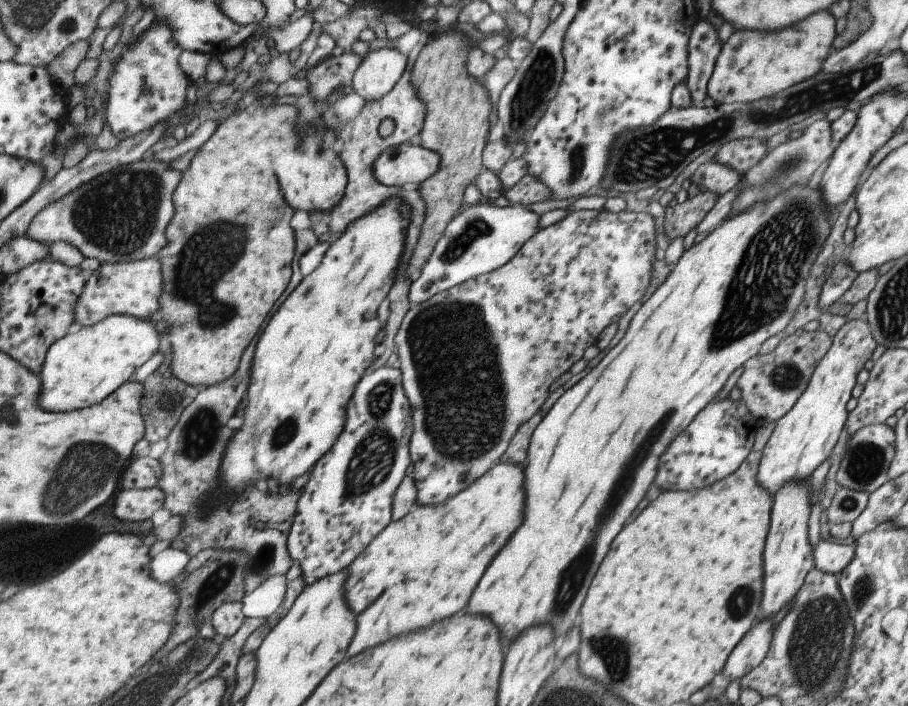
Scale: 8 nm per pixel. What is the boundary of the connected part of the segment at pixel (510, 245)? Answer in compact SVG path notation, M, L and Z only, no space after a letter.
M483 200L461 210L434 246L430 258L421 268L420 277L411 284L409 302L422 303L439 292L510 262L524 243L540 230L538 225L541 217L542 214L524 208L521 204L499 207Z

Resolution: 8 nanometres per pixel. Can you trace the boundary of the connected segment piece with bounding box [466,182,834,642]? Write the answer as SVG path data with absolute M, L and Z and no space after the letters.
M809 182L804 186L796 184L786 192L774 196L770 202L758 202L752 208L746 208L746 212L730 213L714 230L704 235L704 240L684 251L678 264L674 266L664 283L654 290L650 298L642 304L636 316L632 318L632 322L626 330L626 336L578 384L574 384L570 390L566 390L564 396L550 408L550 412L546 413L546 418L536 426L532 440L530 440L530 448L528 448L526 476L524 476L526 512L524 512L522 526L514 532L514 536L508 540L508 544L498 552L498 556L486 568L482 580L478 582L478 588L472 592L472 598L468 602L468 608L466 608L468 614L482 614L482 616L490 618L494 622L494 626L498 626L498 630L502 632L502 638L506 638L508 642L516 640L518 634L522 634L524 630L538 626L538 624L550 624L554 628L554 636L559 641L579 621L579 612L585 599L584 596L586 596L586 590L588 590L594 574L598 572L600 562L604 560L606 552L610 550L612 540L624 528L626 520L632 516L636 506L646 496L646 490L654 482L660 456L666 452L666 448L672 444L672 440L678 434L682 434L682 430L686 430L686 426L694 420L698 412L714 401L730 374L736 368L740 368L746 360L758 354L758 350L770 336L783 332L790 324L790 320L794 320L794 312L798 312L798 308L802 306L802 300L806 300L806 280L810 276L810 270L814 266L816 257L822 252L822 248L824 248L832 228L834 228L833 224L830 224L830 220L834 216L832 212L826 210L826 206L822 202L820 186L813 189L808 185Z

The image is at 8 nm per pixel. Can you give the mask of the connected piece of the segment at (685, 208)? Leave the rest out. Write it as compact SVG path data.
M699 192L693 198L687 198L675 206L668 206L665 209L664 231L670 241L678 236L686 236L690 230L704 220L704 216L710 212L720 196L712 192Z

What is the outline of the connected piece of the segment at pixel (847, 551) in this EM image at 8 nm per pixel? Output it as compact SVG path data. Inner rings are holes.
M820 538L813 550L815 567L820 568L822 572L830 572L839 576L854 558L855 545L852 540L840 542Z

